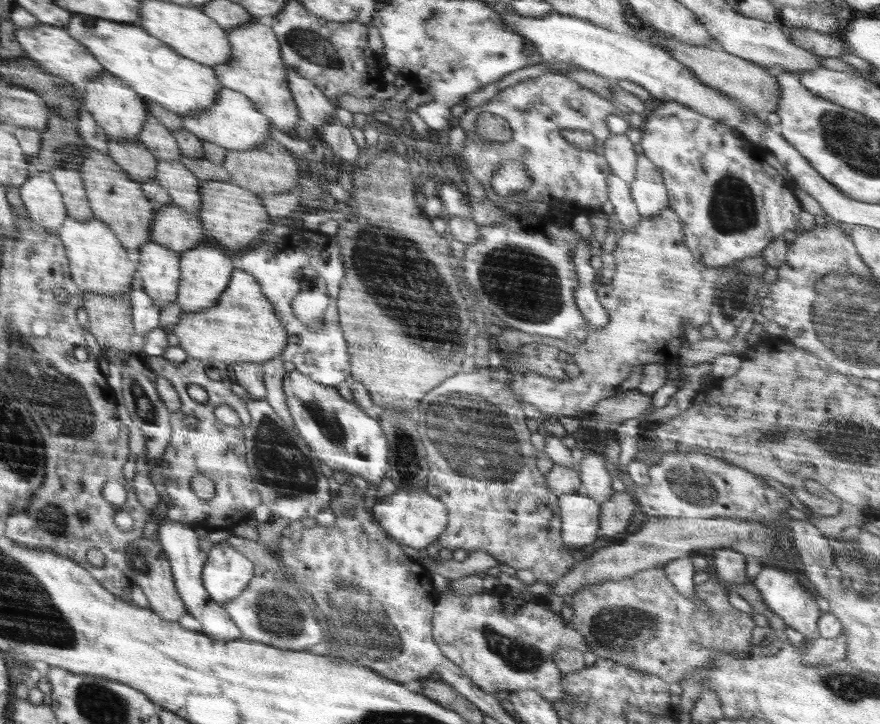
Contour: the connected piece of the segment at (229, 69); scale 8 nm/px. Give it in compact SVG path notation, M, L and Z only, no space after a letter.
M257 19L250 24L236 26L226 31L232 48L229 62L213 68L216 78L223 87L244 94L255 108L270 119L270 124L287 134L296 134L301 130L301 118L292 91L286 81L287 65L283 62L275 33L264 20Z

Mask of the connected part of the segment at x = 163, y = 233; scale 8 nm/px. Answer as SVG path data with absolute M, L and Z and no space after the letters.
M171 203L154 212L150 240L180 254L203 244L204 227L198 214Z

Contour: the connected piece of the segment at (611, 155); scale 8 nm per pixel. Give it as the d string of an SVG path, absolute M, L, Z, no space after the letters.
M611 134L611 138L601 147L606 157L611 174L624 180L628 185L634 182L636 177L636 160L638 154L626 134Z

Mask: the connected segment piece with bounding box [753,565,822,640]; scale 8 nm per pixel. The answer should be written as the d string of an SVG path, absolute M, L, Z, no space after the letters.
M766 565L759 573L757 578L754 578L753 586L760 592L764 605L783 618L787 626L801 632L805 638L818 639L820 634L817 624L822 614L816 602L817 595L812 588L802 578L796 578L775 567Z

